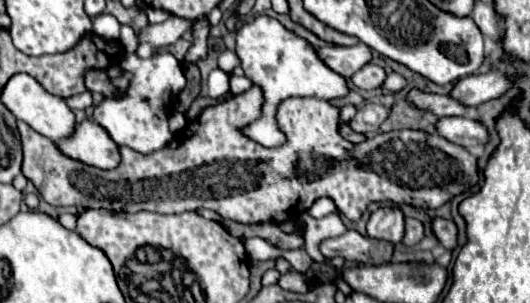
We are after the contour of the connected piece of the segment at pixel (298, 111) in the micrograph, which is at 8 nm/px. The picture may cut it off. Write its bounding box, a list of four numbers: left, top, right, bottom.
[18,86,480,224]

